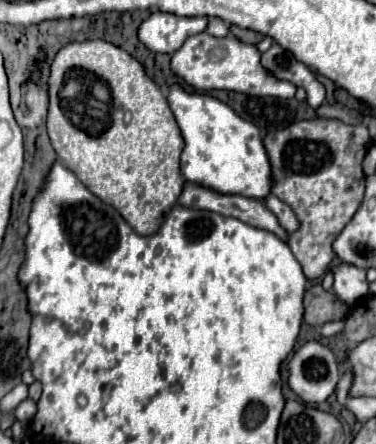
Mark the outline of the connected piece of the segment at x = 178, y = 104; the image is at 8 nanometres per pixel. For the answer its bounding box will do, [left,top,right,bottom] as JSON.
[168,86,274,202]

